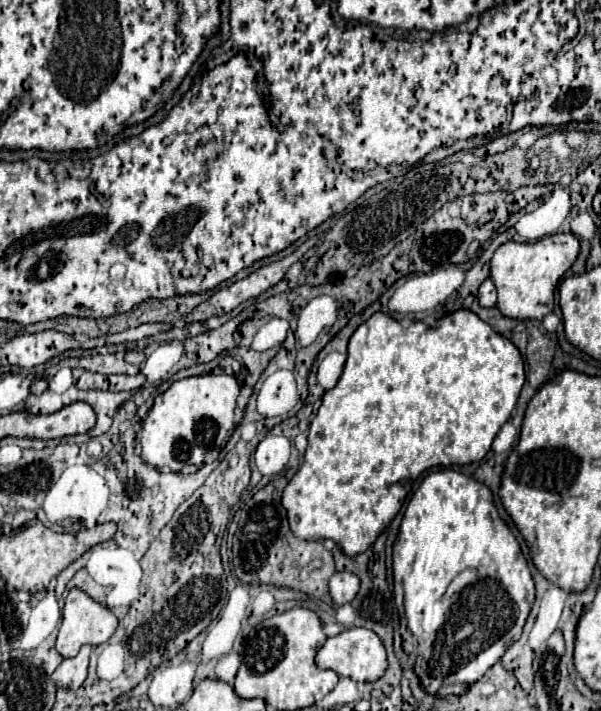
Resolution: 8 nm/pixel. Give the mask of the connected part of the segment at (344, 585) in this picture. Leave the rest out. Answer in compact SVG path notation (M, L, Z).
M336 572L330 578L330 596L338 606L352 602L352 598L360 592L360 578L352 572Z

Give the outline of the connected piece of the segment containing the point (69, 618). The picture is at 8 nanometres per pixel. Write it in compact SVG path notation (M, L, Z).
M72 588L66 596L66 604L62 610L62 624L60 624L60 632L58 632L58 640L56 640L56 650L64 656L64 658L72 658L78 654L80 646L84 644L102 644L106 642L118 628L118 618L100 602L94 602L84 590L80 588Z

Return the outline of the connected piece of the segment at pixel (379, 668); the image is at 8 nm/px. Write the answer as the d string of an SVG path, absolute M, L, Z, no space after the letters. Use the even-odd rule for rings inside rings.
M350 628L334 638L328 638L326 644L316 654L316 664L320 668L334 670L340 676L350 676L354 682L376 682L386 674L388 668L386 648L382 640L372 630L366 628Z

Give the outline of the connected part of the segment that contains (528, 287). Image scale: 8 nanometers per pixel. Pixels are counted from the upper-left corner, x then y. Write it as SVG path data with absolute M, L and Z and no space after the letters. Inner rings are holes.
M554 234L536 242L506 242L490 262L490 278L498 290L496 308L514 320L542 320L554 310L554 292L566 270L576 262L580 242L572 234Z

